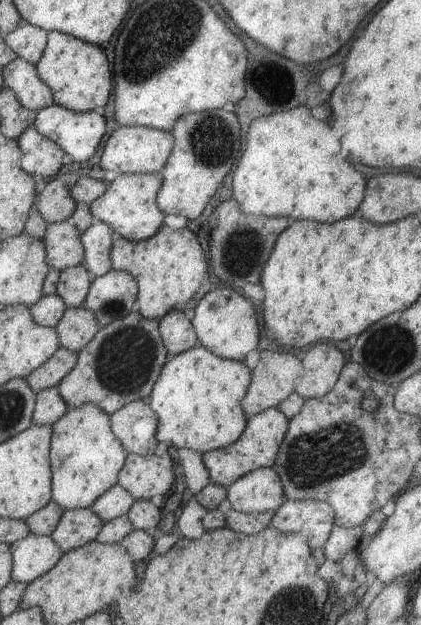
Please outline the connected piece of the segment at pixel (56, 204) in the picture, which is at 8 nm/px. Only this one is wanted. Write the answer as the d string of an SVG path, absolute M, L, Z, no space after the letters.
M76 170L75 175L55 176L46 181L43 190L34 199L35 207L45 223L66 220L73 213L76 201L71 199L69 188L78 177Z

